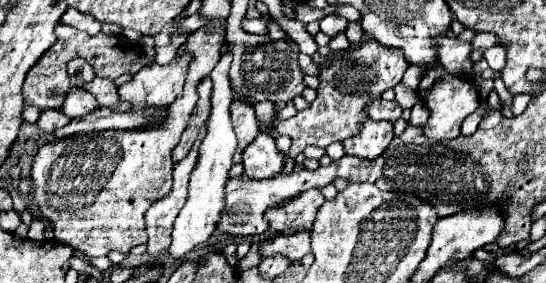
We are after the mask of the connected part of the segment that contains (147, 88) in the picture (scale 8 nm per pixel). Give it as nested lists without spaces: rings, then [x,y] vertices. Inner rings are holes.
[[[191,53],[175,57],[169,65],[149,65],[133,75],[133,81],[119,87],[119,95],[133,103],[133,109],[139,111],[147,105],[171,105],[183,93],[185,75],[189,71]]]

